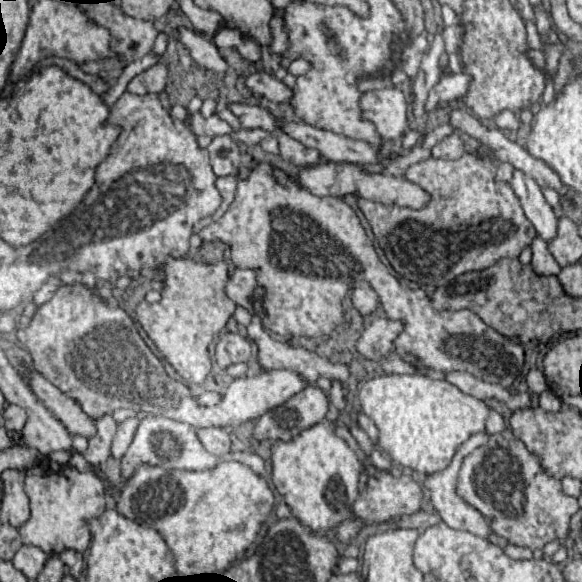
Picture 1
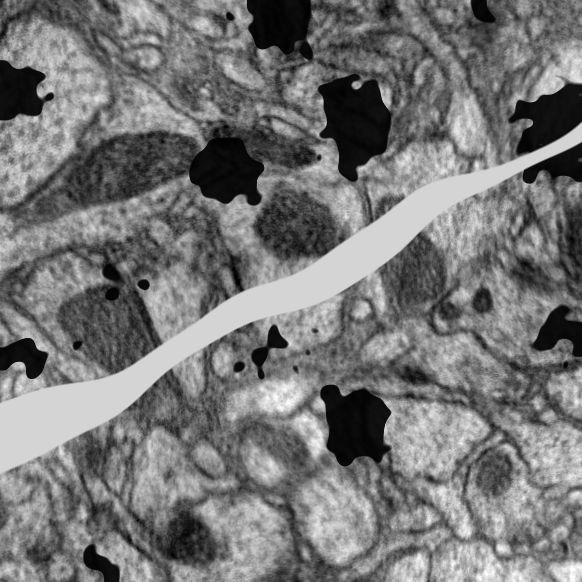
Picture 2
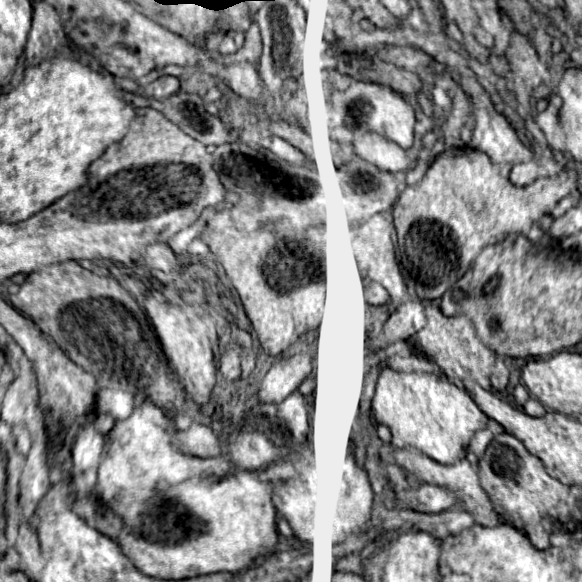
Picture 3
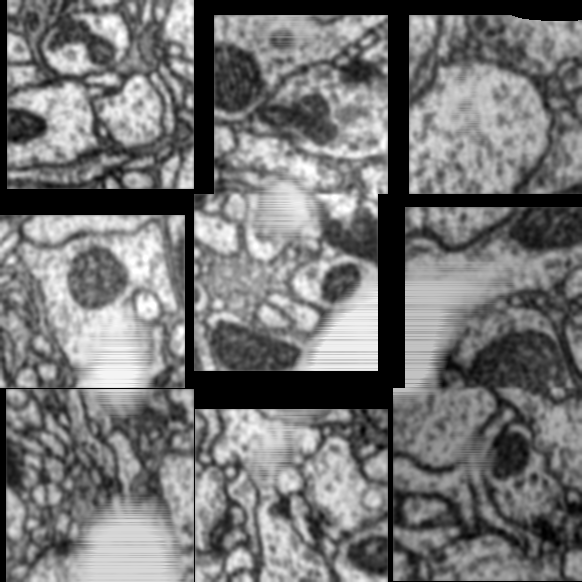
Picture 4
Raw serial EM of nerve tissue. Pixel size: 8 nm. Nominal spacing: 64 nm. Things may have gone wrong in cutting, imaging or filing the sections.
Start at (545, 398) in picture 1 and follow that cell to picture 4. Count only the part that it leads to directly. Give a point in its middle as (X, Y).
(558, 391)

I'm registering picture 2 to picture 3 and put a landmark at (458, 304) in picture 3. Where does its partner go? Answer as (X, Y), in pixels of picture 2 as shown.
(452, 321)

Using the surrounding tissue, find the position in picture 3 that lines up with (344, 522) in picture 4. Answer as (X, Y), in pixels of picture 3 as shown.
(141, 498)

